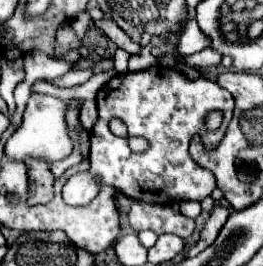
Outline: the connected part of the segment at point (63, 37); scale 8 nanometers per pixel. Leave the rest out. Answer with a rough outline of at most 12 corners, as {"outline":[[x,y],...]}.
{"outline":[[72,27],[58,29],[56,55],[72,47],[80,49],[83,57],[88,49],[76,39]]}

